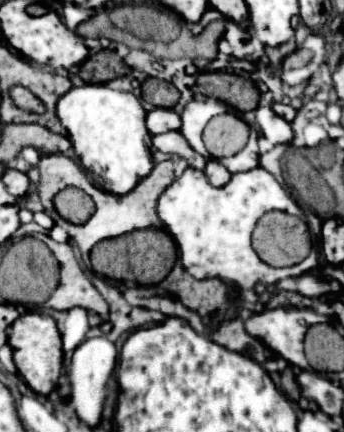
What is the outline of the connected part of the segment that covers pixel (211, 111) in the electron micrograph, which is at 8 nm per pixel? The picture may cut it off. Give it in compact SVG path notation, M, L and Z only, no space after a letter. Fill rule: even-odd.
M205 99L205 101L191 101L185 105L183 113L181 113L181 129L179 133L183 133L183 137L187 139L187 143L197 151L201 153L205 159L209 159L209 153L205 151L205 145L203 145L203 127L209 123L211 117L219 115L219 113L227 113L229 107L217 99Z

